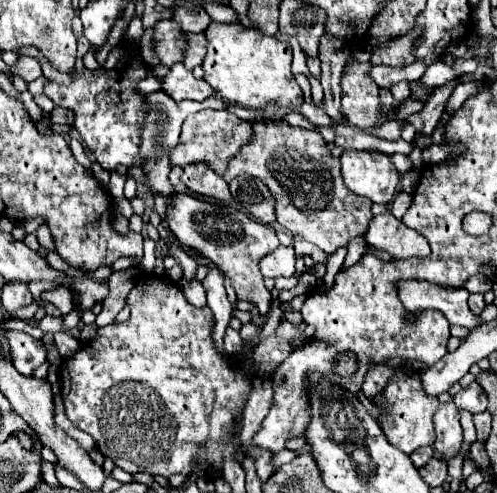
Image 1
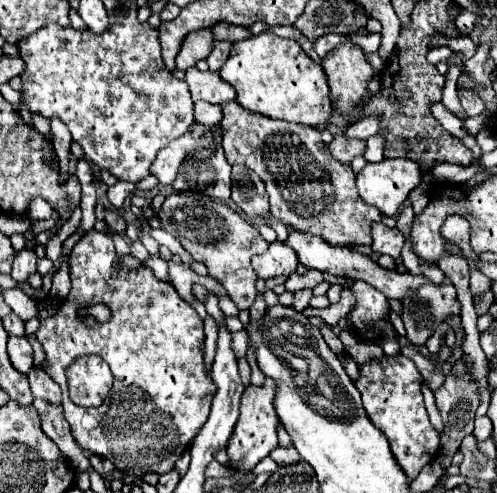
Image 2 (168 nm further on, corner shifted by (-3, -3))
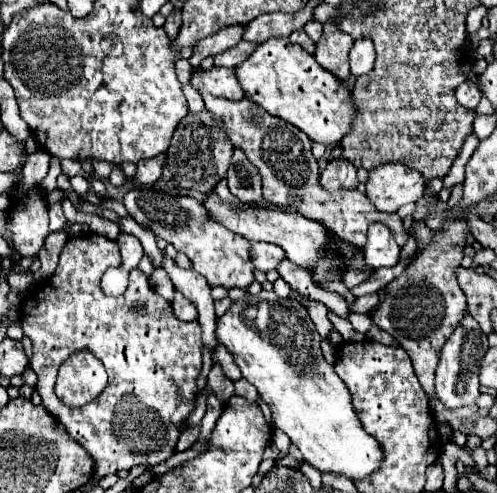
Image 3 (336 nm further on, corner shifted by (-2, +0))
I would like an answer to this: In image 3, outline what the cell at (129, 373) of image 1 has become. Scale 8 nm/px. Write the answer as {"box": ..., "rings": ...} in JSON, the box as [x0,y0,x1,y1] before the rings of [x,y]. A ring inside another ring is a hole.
{"box":[21,234,201,476],"rings":[[[101,234],[69,238],[67,246],[61,252],[55,274],[49,278],[49,282],[35,288],[25,298],[21,312],[21,328],[25,336],[29,336],[33,342],[33,358],[29,366],[39,376],[37,392],[43,398],[43,406],[65,424],[69,436],[79,442],[93,458],[95,476],[131,470],[133,466],[141,464],[153,468],[157,464],[167,462],[175,454],[183,422],[195,410],[195,404],[199,400],[197,376],[201,372],[201,324],[197,320],[177,320],[171,310],[171,304],[153,290],[149,276],[139,268],[131,270],[125,294],[117,298],[101,294],[99,280],[103,272],[111,266],[119,266],[119,262],[121,254],[115,240],[109,240]],[[81,348],[89,348],[105,364],[109,384],[107,390],[95,402],[83,408],[69,408],[55,394],[55,376],[63,360]]]}

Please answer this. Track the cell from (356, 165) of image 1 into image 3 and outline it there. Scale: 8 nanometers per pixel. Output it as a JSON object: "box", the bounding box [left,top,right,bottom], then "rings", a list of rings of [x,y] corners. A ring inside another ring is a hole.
{"box":[367,162,425,212],"rings":[[[389,162],[375,166],[367,178],[367,198],[381,212],[397,212],[403,204],[417,202],[425,192],[425,178],[403,166],[401,162]]]}

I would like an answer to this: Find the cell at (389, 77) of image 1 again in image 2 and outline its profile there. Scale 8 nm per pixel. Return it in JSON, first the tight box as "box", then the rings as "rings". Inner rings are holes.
{"box":[428,45,454,65],"rings":[[[440,45],[440,47],[434,47],[434,49],[428,53],[428,61],[430,61],[432,65],[436,65],[438,61],[444,61],[444,59],[448,59],[452,53],[454,53],[454,51],[450,51],[450,47],[446,47],[446,45]]]}

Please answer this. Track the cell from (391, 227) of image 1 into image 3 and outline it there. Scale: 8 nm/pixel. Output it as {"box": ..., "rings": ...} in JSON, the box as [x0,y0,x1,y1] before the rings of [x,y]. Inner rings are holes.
{"box":[365,222,399,268],"rings":[[[373,222],[369,226],[369,240],[365,244],[365,258],[371,268],[381,268],[381,266],[395,266],[399,260],[399,244],[395,242],[391,230],[381,224]]]}

